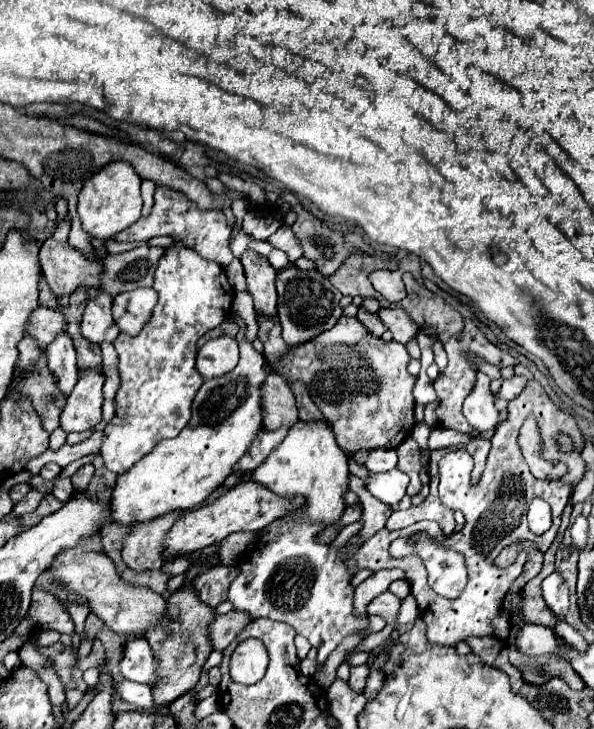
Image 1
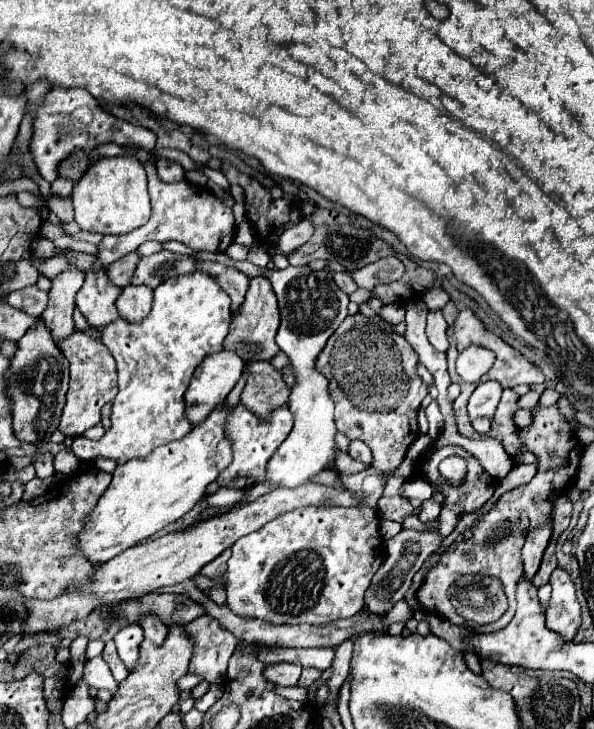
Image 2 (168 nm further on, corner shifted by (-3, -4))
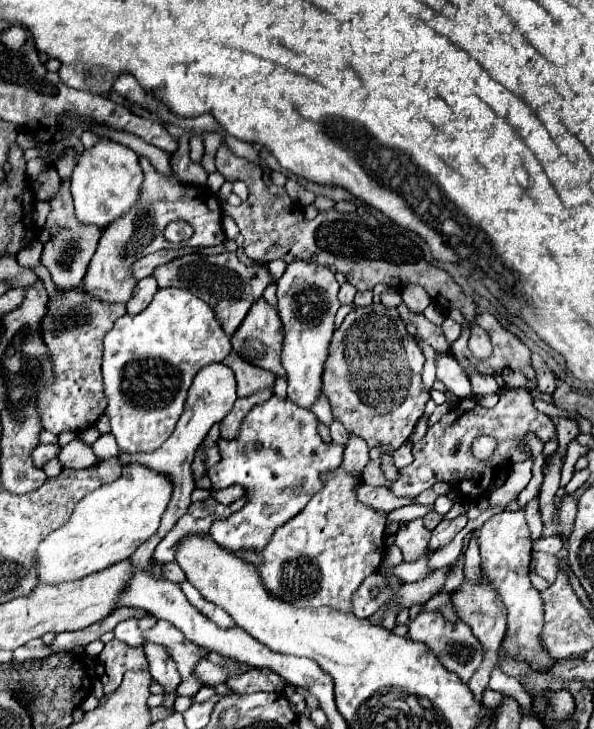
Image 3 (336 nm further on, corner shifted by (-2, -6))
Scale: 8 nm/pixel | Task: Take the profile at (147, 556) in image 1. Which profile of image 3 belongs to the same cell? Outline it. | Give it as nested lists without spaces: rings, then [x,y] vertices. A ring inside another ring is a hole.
[[[144,643],[144,653],[146,653],[146,659],[148,659],[148,665],[150,665],[150,673],[152,677],[164,687],[166,691],[166,701],[164,705],[166,707],[172,707],[174,705],[174,699],[176,699],[176,687],[180,683],[180,675],[176,671],[176,663],[172,661],[172,657],[168,655],[166,647],[158,645],[158,643]]]

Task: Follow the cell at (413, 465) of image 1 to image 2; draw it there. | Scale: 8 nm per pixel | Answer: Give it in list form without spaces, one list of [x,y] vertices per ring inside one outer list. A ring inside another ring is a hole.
[[[429,499],[429,501],[423,503],[423,509],[419,513],[419,519],[421,521],[431,521],[431,519],[437,519],[439,513],[441,513],[441,505],[437,505],[433,499]]]

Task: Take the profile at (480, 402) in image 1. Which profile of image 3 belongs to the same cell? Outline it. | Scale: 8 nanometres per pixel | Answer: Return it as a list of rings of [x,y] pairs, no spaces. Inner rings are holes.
[[[472,373],[472,375],[470,375],[470,383],[472,383],[472,393],[474,393],[476,397],[484,397],[484,395],[492,395],[492,393],[498,393],[498,391],[500,391],[498,383],[496,383],[494,377],[490,377],[490,375]]]

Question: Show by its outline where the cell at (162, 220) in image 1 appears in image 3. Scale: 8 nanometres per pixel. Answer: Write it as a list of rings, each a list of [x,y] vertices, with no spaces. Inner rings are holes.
[[[140,157],[140,165],[144,171],[142,195],[138,203],[134,205],[134,211],[130,211],[130,215],[114,221],[110,227],[104,229],[98,241],[98,249],[82,281],[82,291],[102,303],[126,303],[130,299],[132,289],[136,287],[136,279],[132,279],[130,275],[130,263],[134,263],[134,259],[140,259],[158,249],[178,247],[164,239],[164,227],[170,221],[188,219],[188,223],[194,225],[190,247],[214,247],[226,239],[224,229],[222,229],[222,205],[216,193],[208,191],[206,187],[180,183],[176,177],[172,179],[172,177],[156,173],[156,169],[150,165],[146,157]],[[200,195],[208,195],[208,203]]]

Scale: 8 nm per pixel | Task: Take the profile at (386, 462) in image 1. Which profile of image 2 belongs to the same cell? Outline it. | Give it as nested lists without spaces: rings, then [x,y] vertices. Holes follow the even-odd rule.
[[[351,441],[349,447],[347,447],[347,453],[349,453],[353,459],[359,459],[359,461],[363,461],[363,463],[367,463],[367,465],[371,465],[371,461],[373,461],[371,451],[367,449],[367,445],[365,445],[363,441]]]

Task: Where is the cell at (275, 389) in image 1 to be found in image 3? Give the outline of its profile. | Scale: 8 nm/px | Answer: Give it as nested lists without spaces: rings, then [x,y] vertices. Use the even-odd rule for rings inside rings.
[[[230,353],[224,363],[228,367],[232,367],[234,375],[236,375],[236,383],[238,383],[238,397],[250,397],[252,393],[264,391],[264,389],[274,389],[274,381],[276,375],[272,371],[260,369],[248,361],[244,361],[242,357]]]

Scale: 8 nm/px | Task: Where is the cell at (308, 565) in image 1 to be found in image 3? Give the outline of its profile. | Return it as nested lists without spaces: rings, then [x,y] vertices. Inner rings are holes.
[[[336,469],[330,475],[322,475],[322,481],[324,481],[322,491],[318,491],[318,495],[304,507],[304,511],[298,513],[288,523],[280,525],[272,533],[270,541],[256,551],[256,555],[262,557],[262,563],[254,567],[256,573],[262,577],[266,591],[270,591],[270,595],[274,595],[280,601],[286,601],[294,607],[308,605],[312,611],[328,607],[332,611],[352,613],[354,593],[368,575],[378,571],[382,563],[382,555],[386,549],[384,543],[386,513],[366,507],[354,497],[354,487],[360,483],[360,479],[348,475],[344,469]]]

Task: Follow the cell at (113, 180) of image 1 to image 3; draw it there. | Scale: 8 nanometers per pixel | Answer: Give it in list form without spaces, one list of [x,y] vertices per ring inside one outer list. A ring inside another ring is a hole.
[[[102,139],[90,151],[84,151],[80,155],[70,181],[78,221],[84,225],[96,225],[104,229],[136,205],[140,197],[140,187],[144,183],[144,173],[138,163],[138,155],[132,149]]]

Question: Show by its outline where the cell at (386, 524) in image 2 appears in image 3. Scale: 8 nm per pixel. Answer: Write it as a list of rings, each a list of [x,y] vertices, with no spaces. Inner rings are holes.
[[[418,504],[404,506],[388,513],[386,525],[388,526],[393,522],[410,521],[412,519],[423,517],[428,511],[432,511],[432,505],[428,505],[428,507]]]

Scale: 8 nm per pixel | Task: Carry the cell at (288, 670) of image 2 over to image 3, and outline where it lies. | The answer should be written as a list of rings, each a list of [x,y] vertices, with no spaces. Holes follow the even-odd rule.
[[[254,667],[246,673],[234,675],[224,683],[234,693],[256,693],[256,691],[276,691],[282,693],[286,681],[266,667]]]

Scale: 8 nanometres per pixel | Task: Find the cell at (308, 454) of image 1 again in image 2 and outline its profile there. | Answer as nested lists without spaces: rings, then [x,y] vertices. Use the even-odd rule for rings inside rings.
[[[289,265],[283,271],[273,269],[269,273],[269,281],[271,281],[273,291],[277,295],[279,311],[281,311],[281,327],[279,327],[279,333],[277,333],[277,345],[293,363],[295,385],[291,387],[291,393],[289,393],[289,409],[295,417],[295,425],[293,425],[293,431],[289,433],[289,437],[281,443],[281,447],[277,449],[277,453],[271,457],[271,461],[267,465],[265,485],[279,485],[279,487],[293,489],[293,487],[305,485],[313,475],[323,471],[335,459],[335,455],[333,455],[333,451],[335,451],[333,435],[337,433],[337,429],[335,429],[335,423],[333,423],[333,399],[329,397],[329,387],[327,387],[329,381],[327,381],[325,375],[321,375],[317,371],[315,363],[317,363],[317,357],[323,351],[327,339],[335,333],[335,329],[347,317],[349,297],[335,285],[335,281],[333,281],[333,277],[327,269],[313,271],[311,267],[291,267]]]

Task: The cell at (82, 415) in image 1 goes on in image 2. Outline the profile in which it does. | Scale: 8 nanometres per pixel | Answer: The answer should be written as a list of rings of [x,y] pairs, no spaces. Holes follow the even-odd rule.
[[[73,331],[71,337],[65,337],[57,343],[67,361],[71,363],[71,383],[67,391],[67,403],[63,407],[59,431],[67,437],[79,437],[89,427],[97,425],[101,421],[101,407],[105,403],[111,403],[117,395],[117,373],[115,373],[115,361],[111,357],[111,351],[95,337]]]

